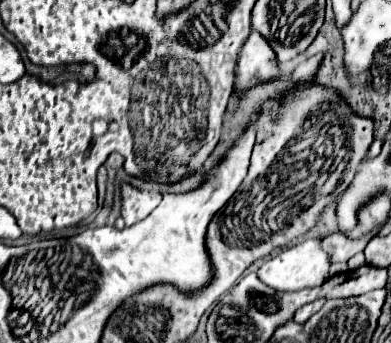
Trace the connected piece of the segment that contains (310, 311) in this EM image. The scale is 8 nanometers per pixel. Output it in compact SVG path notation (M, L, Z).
M322 298L299 308L294 315L295 321L299 322L299 324L305 323L307 319L309 319L313 314L315 314L315 312L322 308L325 302L326 299Z

